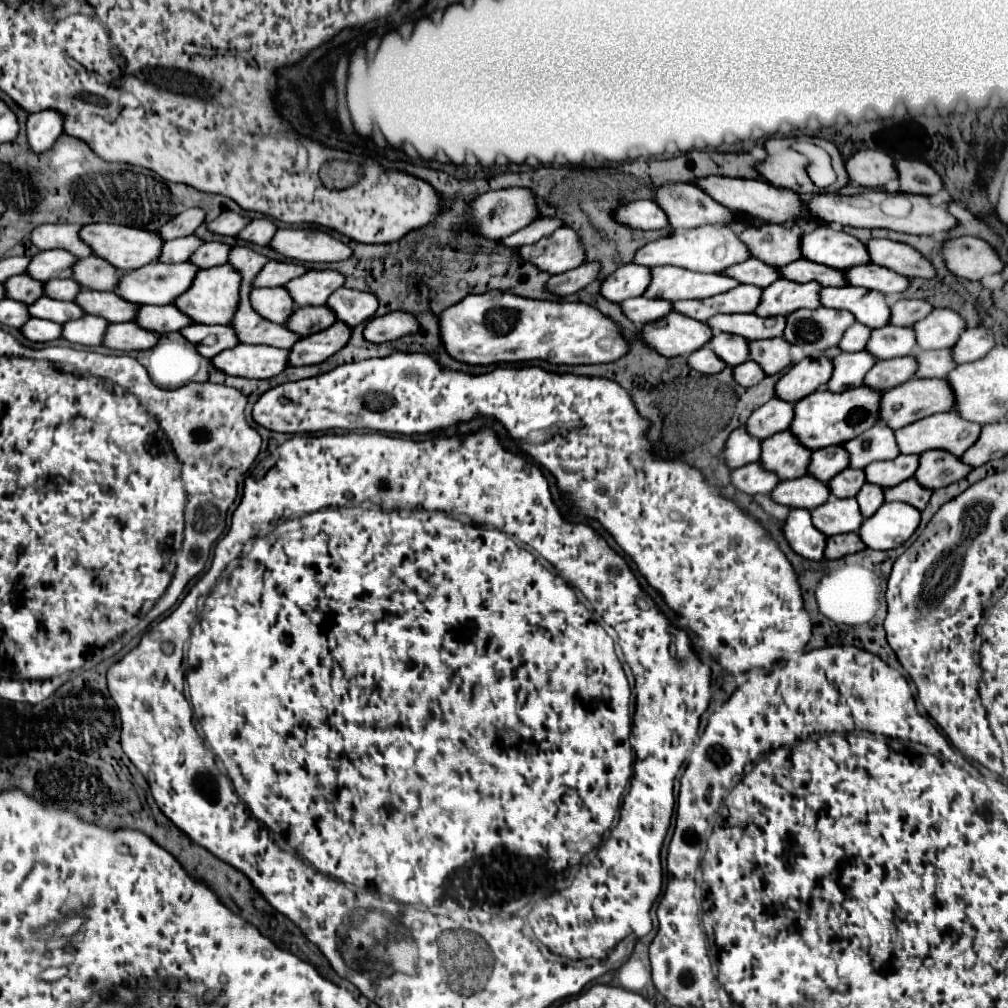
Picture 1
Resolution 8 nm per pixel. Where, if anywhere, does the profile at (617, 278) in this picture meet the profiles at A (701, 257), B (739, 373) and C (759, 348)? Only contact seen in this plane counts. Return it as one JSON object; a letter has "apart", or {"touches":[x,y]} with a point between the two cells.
{"A":{"touches":[641,265]},"B":"apart","C":"apart"}

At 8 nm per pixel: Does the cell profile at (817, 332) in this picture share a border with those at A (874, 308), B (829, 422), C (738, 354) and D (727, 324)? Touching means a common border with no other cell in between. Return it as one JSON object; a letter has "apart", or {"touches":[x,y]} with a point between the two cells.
{"A":{"touches":[839,309]},"B":"apart","C":"apart","D":{"touches":[784,326]}}

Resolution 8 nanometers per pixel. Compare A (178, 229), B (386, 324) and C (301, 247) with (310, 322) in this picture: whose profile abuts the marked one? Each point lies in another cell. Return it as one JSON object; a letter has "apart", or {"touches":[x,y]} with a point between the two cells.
{"A":"apart","B":"apart","C":"apart"}

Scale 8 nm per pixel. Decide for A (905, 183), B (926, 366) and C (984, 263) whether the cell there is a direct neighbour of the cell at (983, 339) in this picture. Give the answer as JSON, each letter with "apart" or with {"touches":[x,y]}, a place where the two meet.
{"A":"apart","B":{"touches":[951,357]},"C":"apart"}

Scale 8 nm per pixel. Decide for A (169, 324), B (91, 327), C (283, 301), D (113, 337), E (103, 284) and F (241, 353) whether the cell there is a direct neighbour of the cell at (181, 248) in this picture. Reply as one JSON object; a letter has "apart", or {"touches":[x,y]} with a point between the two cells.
{"A":"apart","B":"apart","C":"apart","D":"apart","E":"apart","F":"apart"}

